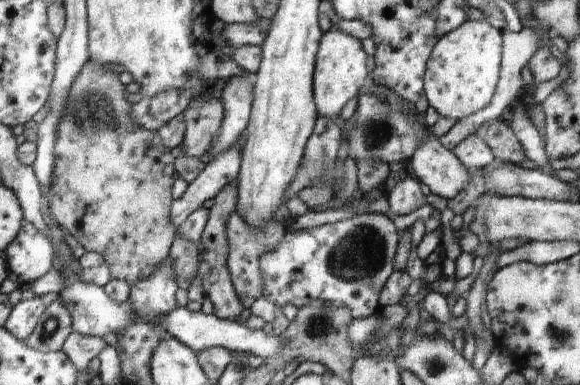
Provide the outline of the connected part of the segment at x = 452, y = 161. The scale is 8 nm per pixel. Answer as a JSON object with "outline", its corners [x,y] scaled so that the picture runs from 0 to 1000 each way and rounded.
{"outline":[[[745,348],[722,379],[709,421],[724,473],[772,522],[791,506],[812,468],[810,442]]]}

